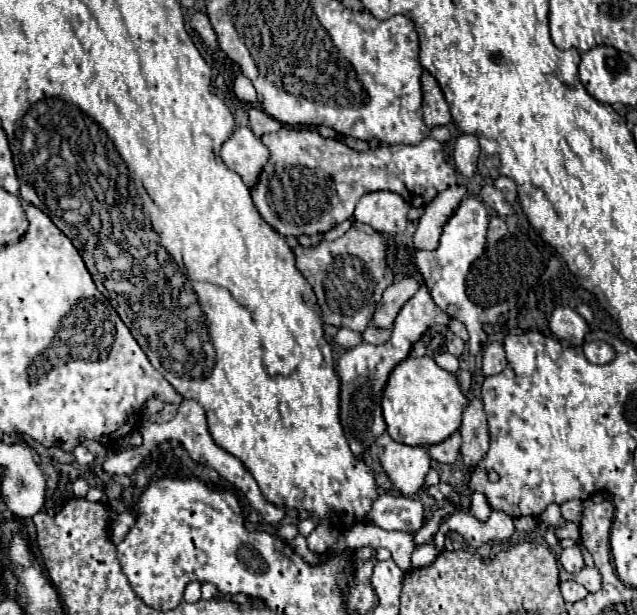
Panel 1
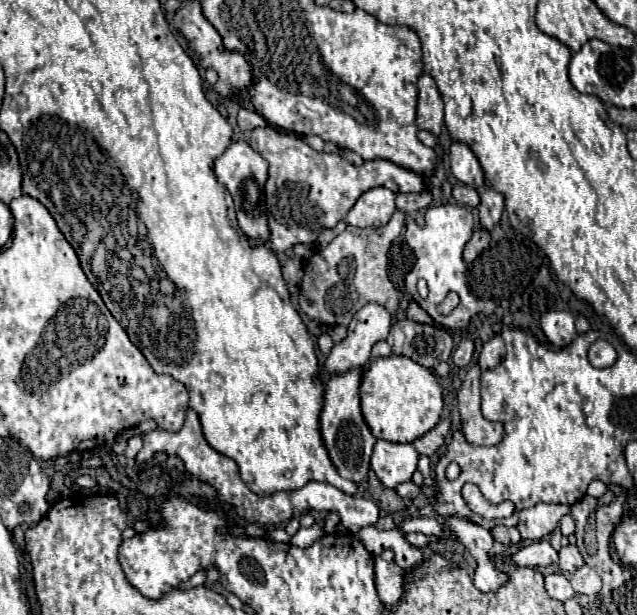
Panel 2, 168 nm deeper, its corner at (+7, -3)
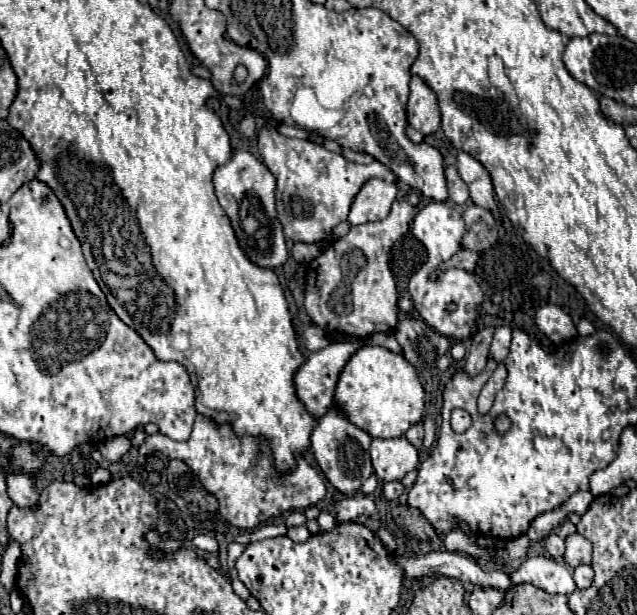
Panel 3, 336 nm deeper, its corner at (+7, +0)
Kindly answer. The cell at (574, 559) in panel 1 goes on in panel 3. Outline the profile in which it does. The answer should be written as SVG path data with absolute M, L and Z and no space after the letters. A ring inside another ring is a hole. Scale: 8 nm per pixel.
M571 534L567 540L567 548L565 548L565 560L571 568L577 568L579 564L591 564L591 554L593 554L593 546L591 542L581 536L581 534Z

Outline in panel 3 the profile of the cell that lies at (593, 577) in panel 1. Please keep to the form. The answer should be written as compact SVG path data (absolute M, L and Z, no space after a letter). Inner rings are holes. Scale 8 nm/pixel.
M577 566L573 570L573 578L575 578L575 584L577 588L589 588L591 582L593 582L593 568L591 566Z

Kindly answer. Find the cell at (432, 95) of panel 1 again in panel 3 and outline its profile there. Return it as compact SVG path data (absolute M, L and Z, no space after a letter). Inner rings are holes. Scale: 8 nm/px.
M411 76L411 94L407 102L407 122L423 136L437 132L441 126L441 112L435 92L419 78Z

